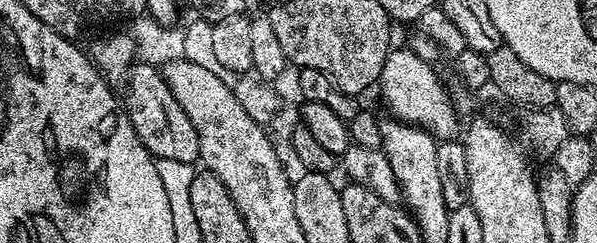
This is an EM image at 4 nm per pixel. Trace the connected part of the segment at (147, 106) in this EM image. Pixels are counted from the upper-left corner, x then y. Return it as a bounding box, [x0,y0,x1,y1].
[124,62,200,165]

